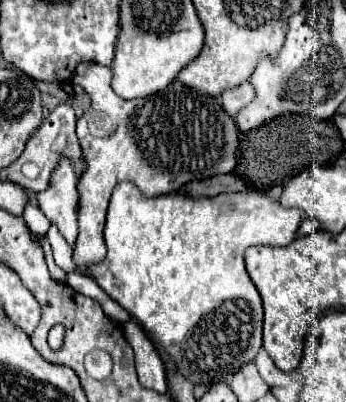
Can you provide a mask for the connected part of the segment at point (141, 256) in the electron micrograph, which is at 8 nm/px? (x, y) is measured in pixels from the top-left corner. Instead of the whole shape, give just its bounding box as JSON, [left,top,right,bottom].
[87,181,299,385]

